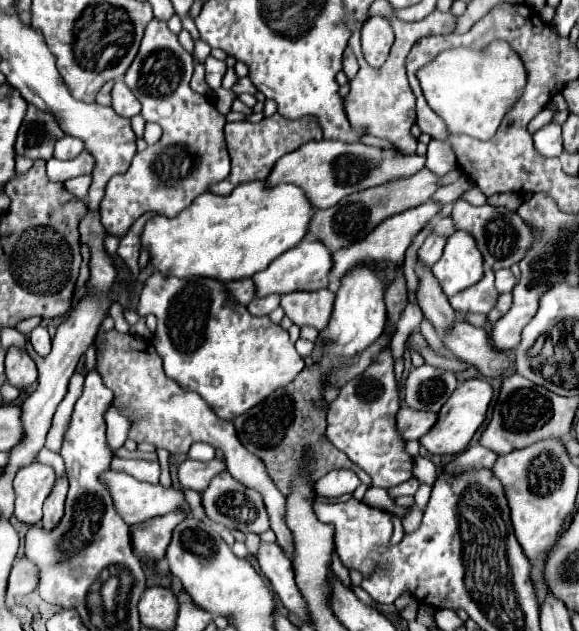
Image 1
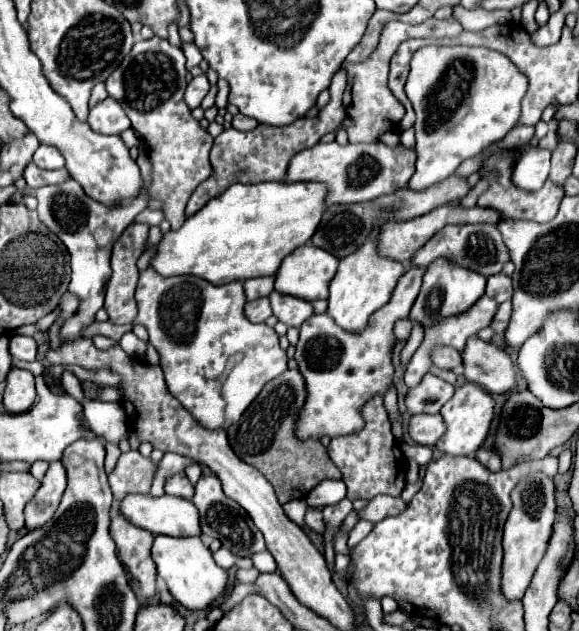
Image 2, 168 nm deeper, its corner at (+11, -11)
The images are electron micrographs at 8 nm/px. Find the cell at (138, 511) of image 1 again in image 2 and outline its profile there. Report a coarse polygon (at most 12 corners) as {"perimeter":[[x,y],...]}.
{"perimeter":[[128,495],[120,511],[154,535],[202,535],[192,501]]}

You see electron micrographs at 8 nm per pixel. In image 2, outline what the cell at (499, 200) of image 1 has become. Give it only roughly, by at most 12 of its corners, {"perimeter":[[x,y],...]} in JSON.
{"perimeter":[[442,205],[410,221],[388,221],[378,233],[380,255],[414,253],[440,227],[492,223],[494,209]]}

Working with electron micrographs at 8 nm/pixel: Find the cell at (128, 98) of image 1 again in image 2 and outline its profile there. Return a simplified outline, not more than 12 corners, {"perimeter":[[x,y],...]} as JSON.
{"perimeter":[[106,97],[90,109],[96,133],[120,135],[130,127],[122,105]]}

